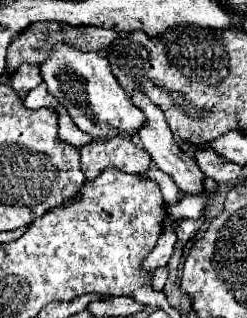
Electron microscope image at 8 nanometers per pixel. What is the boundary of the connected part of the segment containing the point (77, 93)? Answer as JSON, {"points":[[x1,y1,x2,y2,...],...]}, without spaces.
{"points":[[54,44,48,60,40,66,42,78,48,84,48,90,56,100,68,110,74,124,90,134,94,140,110,140,114,136,132,136,136,134,146,116,140,108,132,104,126,92,114,80,108,60,98,52,78,52,68,44]]}

